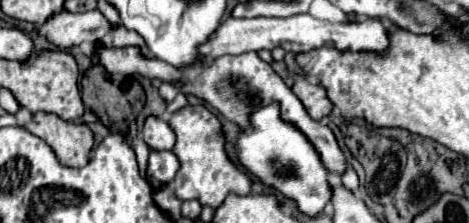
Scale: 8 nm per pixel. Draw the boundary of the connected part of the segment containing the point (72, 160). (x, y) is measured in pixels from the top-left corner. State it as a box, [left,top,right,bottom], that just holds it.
[27,113,93,167]

